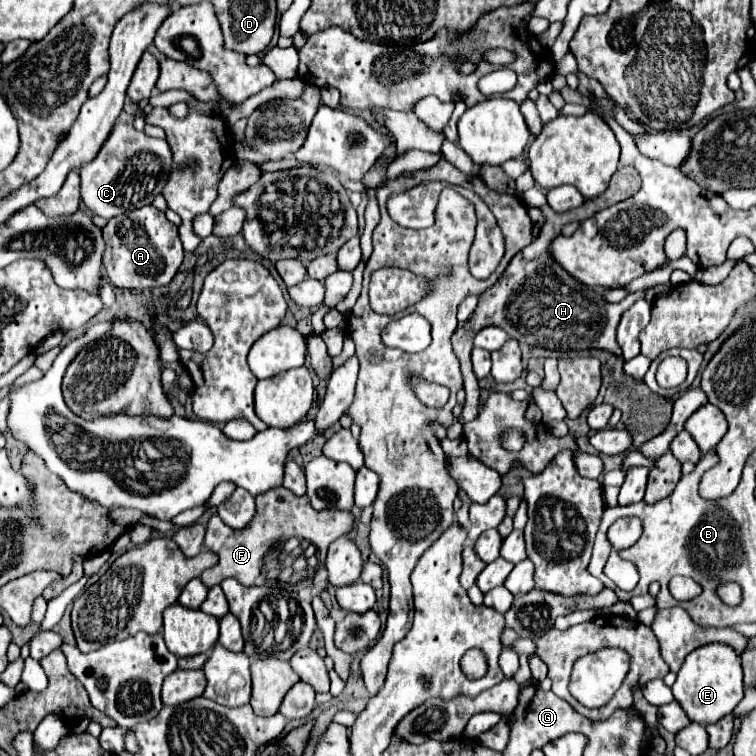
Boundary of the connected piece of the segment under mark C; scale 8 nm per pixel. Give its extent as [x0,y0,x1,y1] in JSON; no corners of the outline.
[80,123,172,219]

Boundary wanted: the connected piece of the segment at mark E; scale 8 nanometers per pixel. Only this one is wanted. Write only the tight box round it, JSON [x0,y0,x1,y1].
[672,643,742,723]

